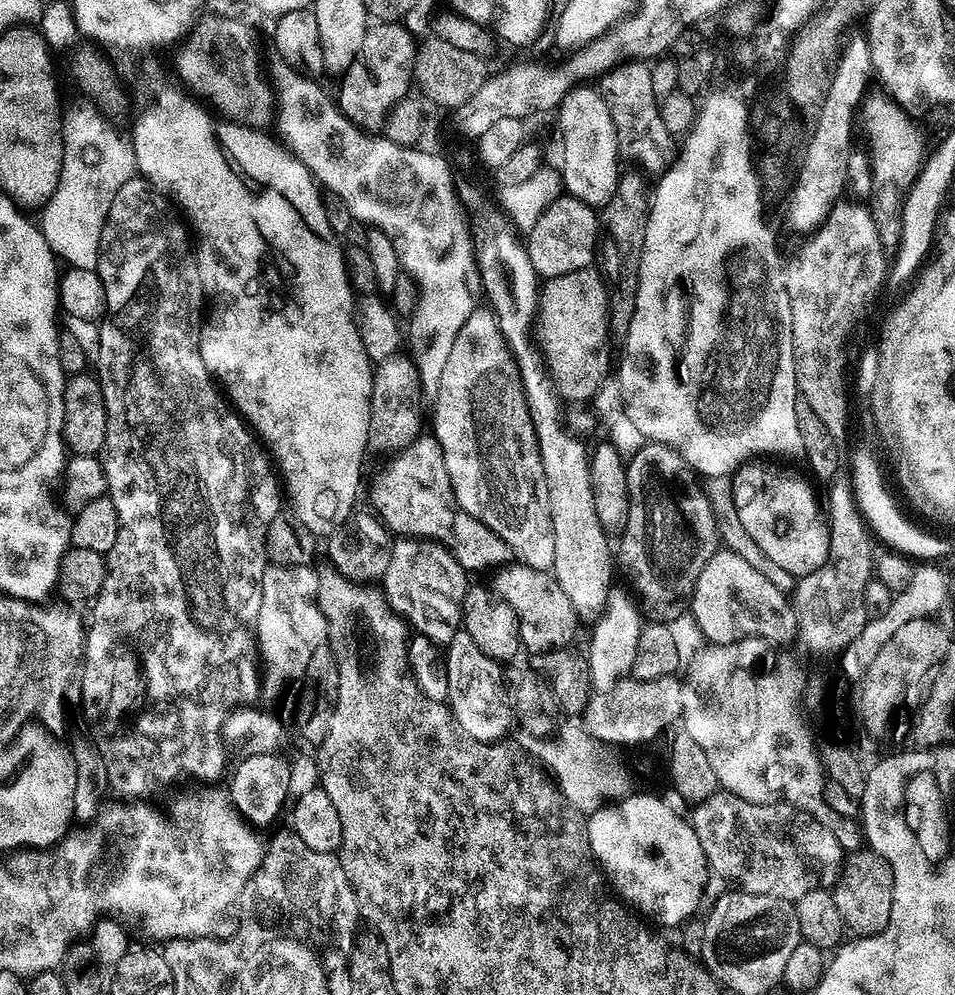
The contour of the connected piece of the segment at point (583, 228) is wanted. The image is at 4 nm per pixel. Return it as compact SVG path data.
M560 195L526 233L526 247L537 277L544 280L589 267L598 256L597 209L573 196Z

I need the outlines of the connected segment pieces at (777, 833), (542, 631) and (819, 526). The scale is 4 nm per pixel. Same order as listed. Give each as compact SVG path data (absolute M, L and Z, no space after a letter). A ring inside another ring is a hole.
M716 791L710 798L691 809L690 823L694 834L698 834L698 842L702 842L702 850L710 861L711 867L716 868L728 880L737 880L739 887L746 892L769 892L771 896L794 898L808 892L804 884L804 848L824 864L824 880L835 885L837 876L846 859L846 848L840 845L840 840L823 823L816 828L808 827L804 832L804 823L810 819L808 808L797 806L783 800L747 800L734 792Z
M523 562L515 563L498 569L496 577L490 581L490 587L512 607L514 614L520 619L521 645L541 654L569 645L578 623L570 598L566 598L566 593L563 592L562 586L558 586L551 571L531 568Z
M745 462L731 473L733 504L737 508L737 524L754 538L767 563L779 571L788 571L795 578L814 574L818 566L828 561L830 534L822 504L816 501L816 492L800 476L787 476L784 472L771 472L757 462Z

